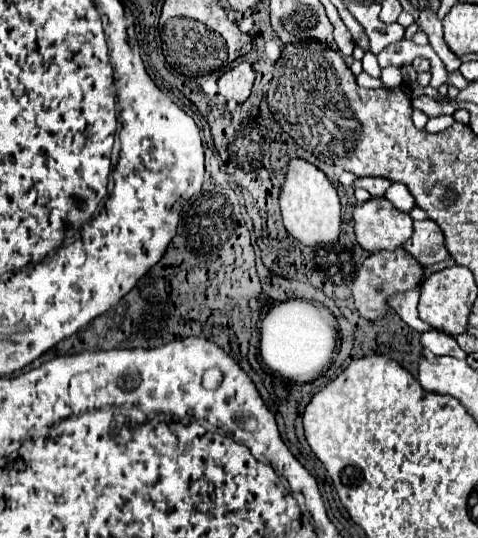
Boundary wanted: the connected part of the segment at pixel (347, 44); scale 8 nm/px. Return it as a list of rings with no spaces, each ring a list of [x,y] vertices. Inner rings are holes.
[[[335,28],[333,30],[333,38],[335,38],[335,44],[337,44],[337,50],[343,54],[343,56],[351,56],[353,52],[353,42],[351,42],[351,32],[345,28]]]

